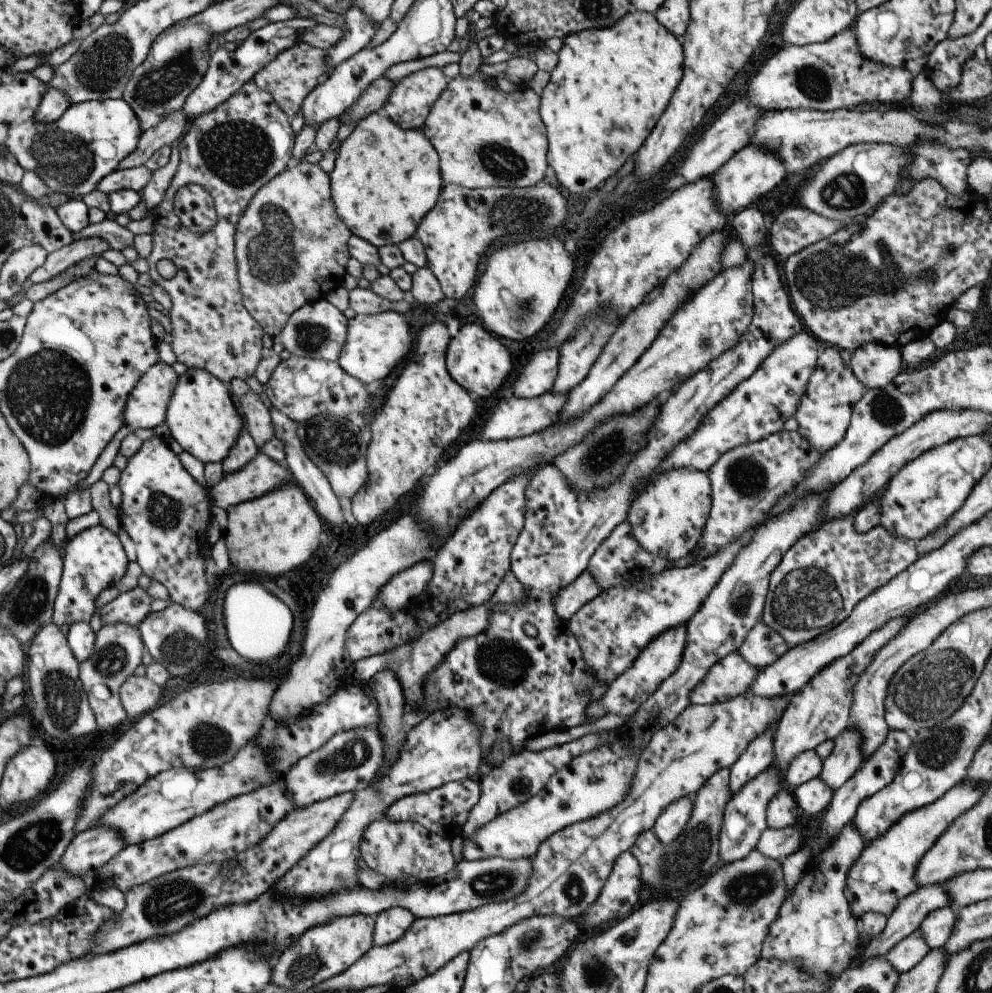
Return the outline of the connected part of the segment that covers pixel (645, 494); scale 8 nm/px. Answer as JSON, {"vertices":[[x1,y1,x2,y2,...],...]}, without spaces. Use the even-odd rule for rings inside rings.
{"vertices":[[683,467,657,473,632,500,626,520,632,537,644,551,667,561,685,558,700,539,710,509,710,482,706,473]]}

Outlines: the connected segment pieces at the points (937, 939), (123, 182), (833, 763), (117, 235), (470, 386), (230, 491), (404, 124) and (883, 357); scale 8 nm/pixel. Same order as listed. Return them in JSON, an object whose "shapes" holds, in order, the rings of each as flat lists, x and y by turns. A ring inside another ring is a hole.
{"shapes":[[[947,905,927,914,917,929,924,936,927,946,930,949,936,949,943,946,948,939,955,921,956,910]],[[145,165,131,167,130,169,117,169,104,176,96,184,96,188,103,191,106,195,125,189,139,192,149,182,151,173]],[[845,727,835,738,832,751,822,761,819,778,831,790,839,788,860,766,864,754,860,749,861,735]],[[103,219,96,224,89,223,83,230,80,230,73,238,99,237,105,240,111,249,123,250,133,244,133,233,122,228,113,219]],[[460,324,446,348,445,366,449,376,472,396,480,399,491,396,511,370,511,356,501,342,504,341,477,324]],[[258,452,245,466,225,475,208,490,211,504,228,510,234,505,258,499,284,483,293,482,291,471]],[[429,67,409,74,392,86,387,102,382,106,380,113,402,129,420,129,446,84,441,69]],[[875,341,859,345,850,353,848,367,866,389,880,389,901,372,900,352]]]}

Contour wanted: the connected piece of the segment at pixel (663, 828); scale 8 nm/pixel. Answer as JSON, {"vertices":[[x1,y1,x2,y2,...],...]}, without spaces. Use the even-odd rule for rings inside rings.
{"vertices":[[692,796,669,803,652,823,651,830,661,844,669,844,681,834,692,809]]}

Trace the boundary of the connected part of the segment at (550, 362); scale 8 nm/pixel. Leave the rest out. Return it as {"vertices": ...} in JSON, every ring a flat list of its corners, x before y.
{"vertices":[[544,348,535,354,513,384,513,396,530,399,551,391,557,374,558,349]]}

